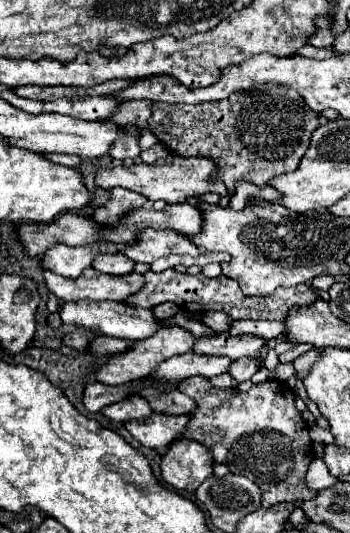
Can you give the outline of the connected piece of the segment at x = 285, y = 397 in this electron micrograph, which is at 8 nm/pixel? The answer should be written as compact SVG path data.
M190 377L178 385L178 389L196 401L196 409L190 413L190 421L186 425L184 437L202 443L216 463L224 463L232 473L244 475L254 481L262 493L262 507L272 507L284 501L306 501L314 499L316 491L306 487L304 475L308 471L308 463L312 461L312 441L308 435L308 427L294 405L294 391L276 379L264 381L260 385L252 385L248 393L238 393L236 389L216 389L206 377Z

